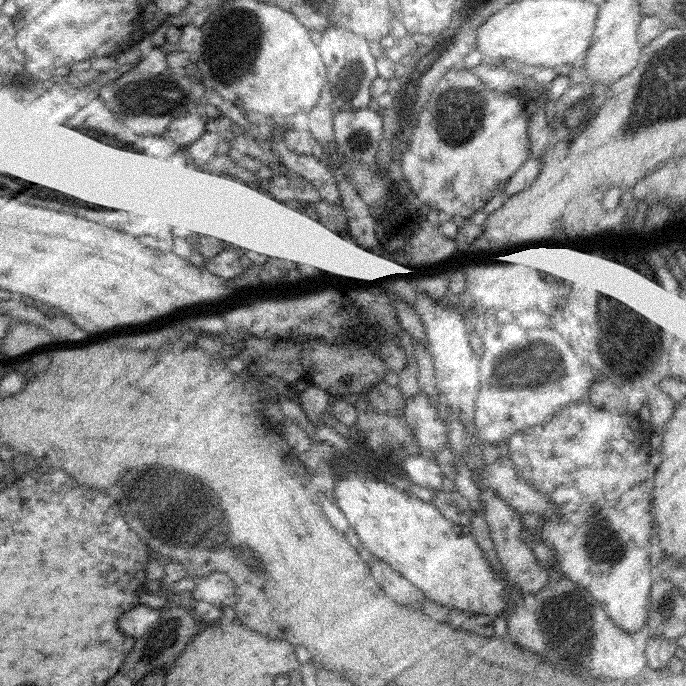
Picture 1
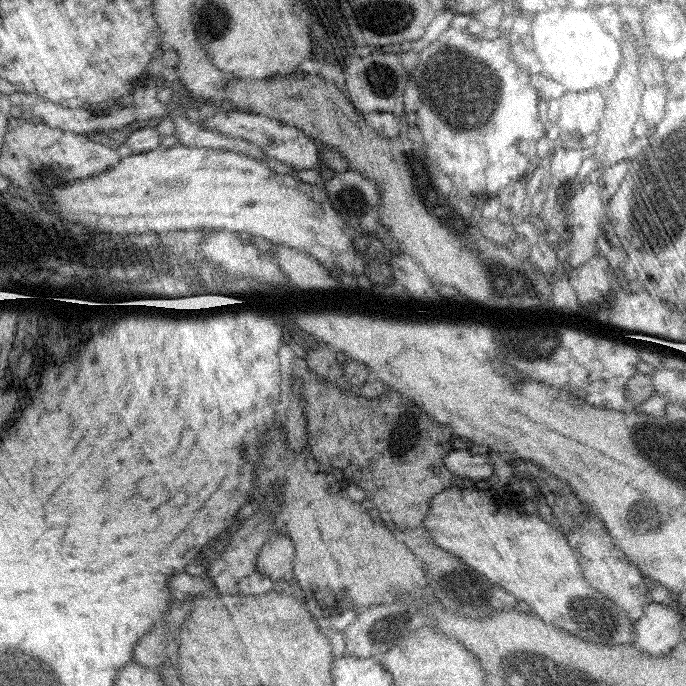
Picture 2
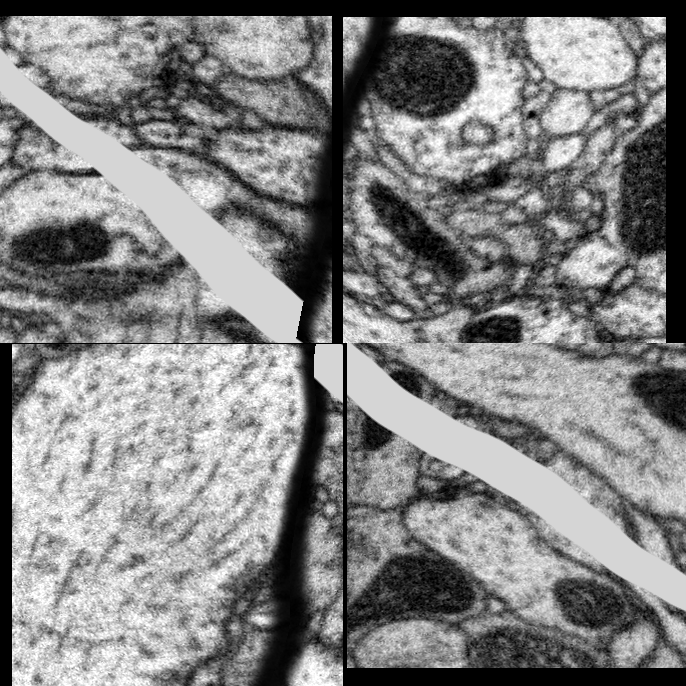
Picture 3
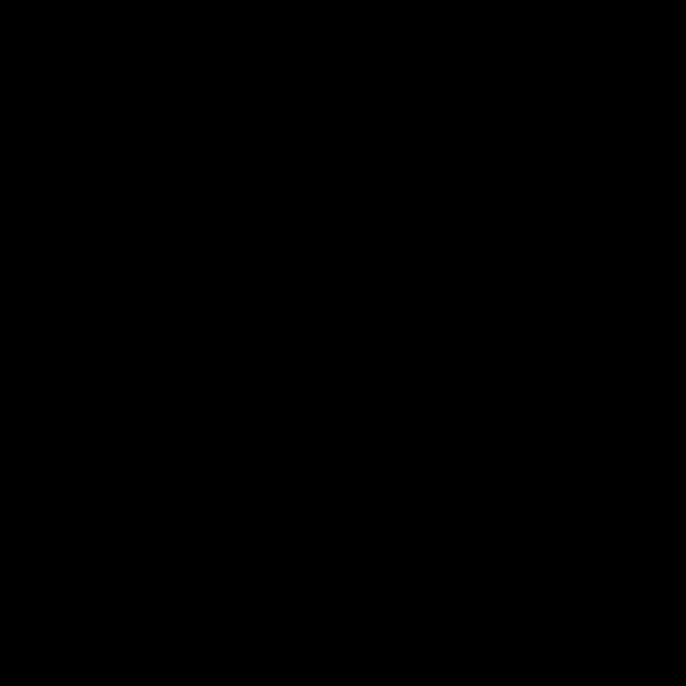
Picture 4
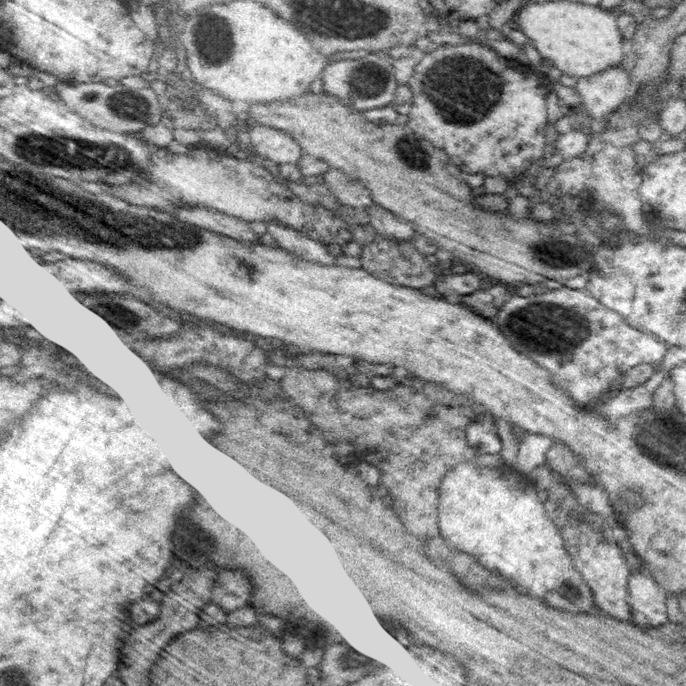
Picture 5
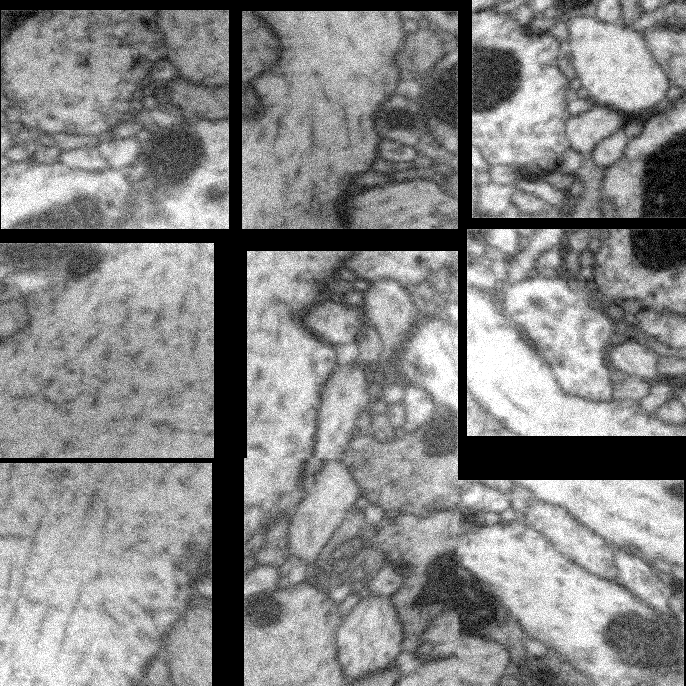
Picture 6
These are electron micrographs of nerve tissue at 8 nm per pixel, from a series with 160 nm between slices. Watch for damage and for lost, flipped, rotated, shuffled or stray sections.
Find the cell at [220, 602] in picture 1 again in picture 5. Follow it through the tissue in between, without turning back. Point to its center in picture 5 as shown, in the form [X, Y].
[232, 589]

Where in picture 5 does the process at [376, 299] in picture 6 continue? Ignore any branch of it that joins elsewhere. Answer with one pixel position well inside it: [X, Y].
[291, 242]

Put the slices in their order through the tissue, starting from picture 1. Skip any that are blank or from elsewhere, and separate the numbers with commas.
1, 5, 2, 3, 6

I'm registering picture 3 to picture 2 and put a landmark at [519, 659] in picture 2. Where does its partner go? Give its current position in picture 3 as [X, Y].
[492, 642]

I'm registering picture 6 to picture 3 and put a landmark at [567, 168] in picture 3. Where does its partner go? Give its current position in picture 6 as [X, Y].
[596, 174]

